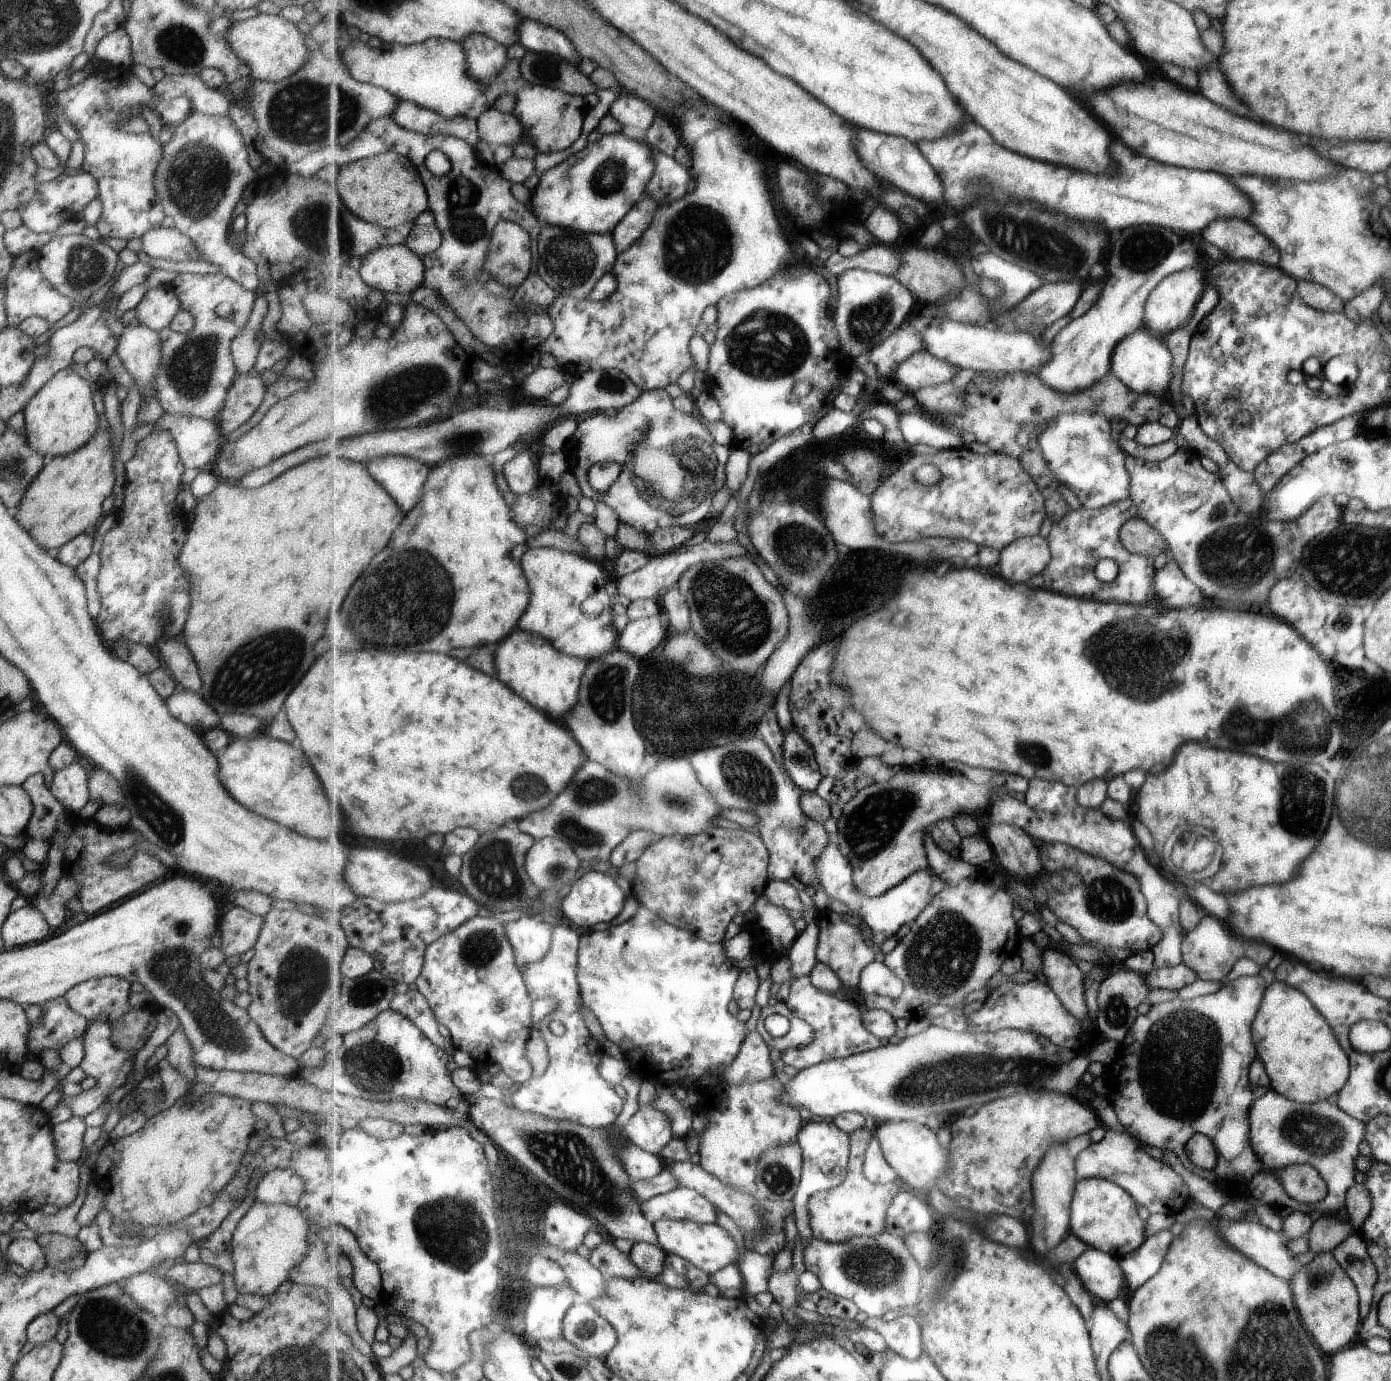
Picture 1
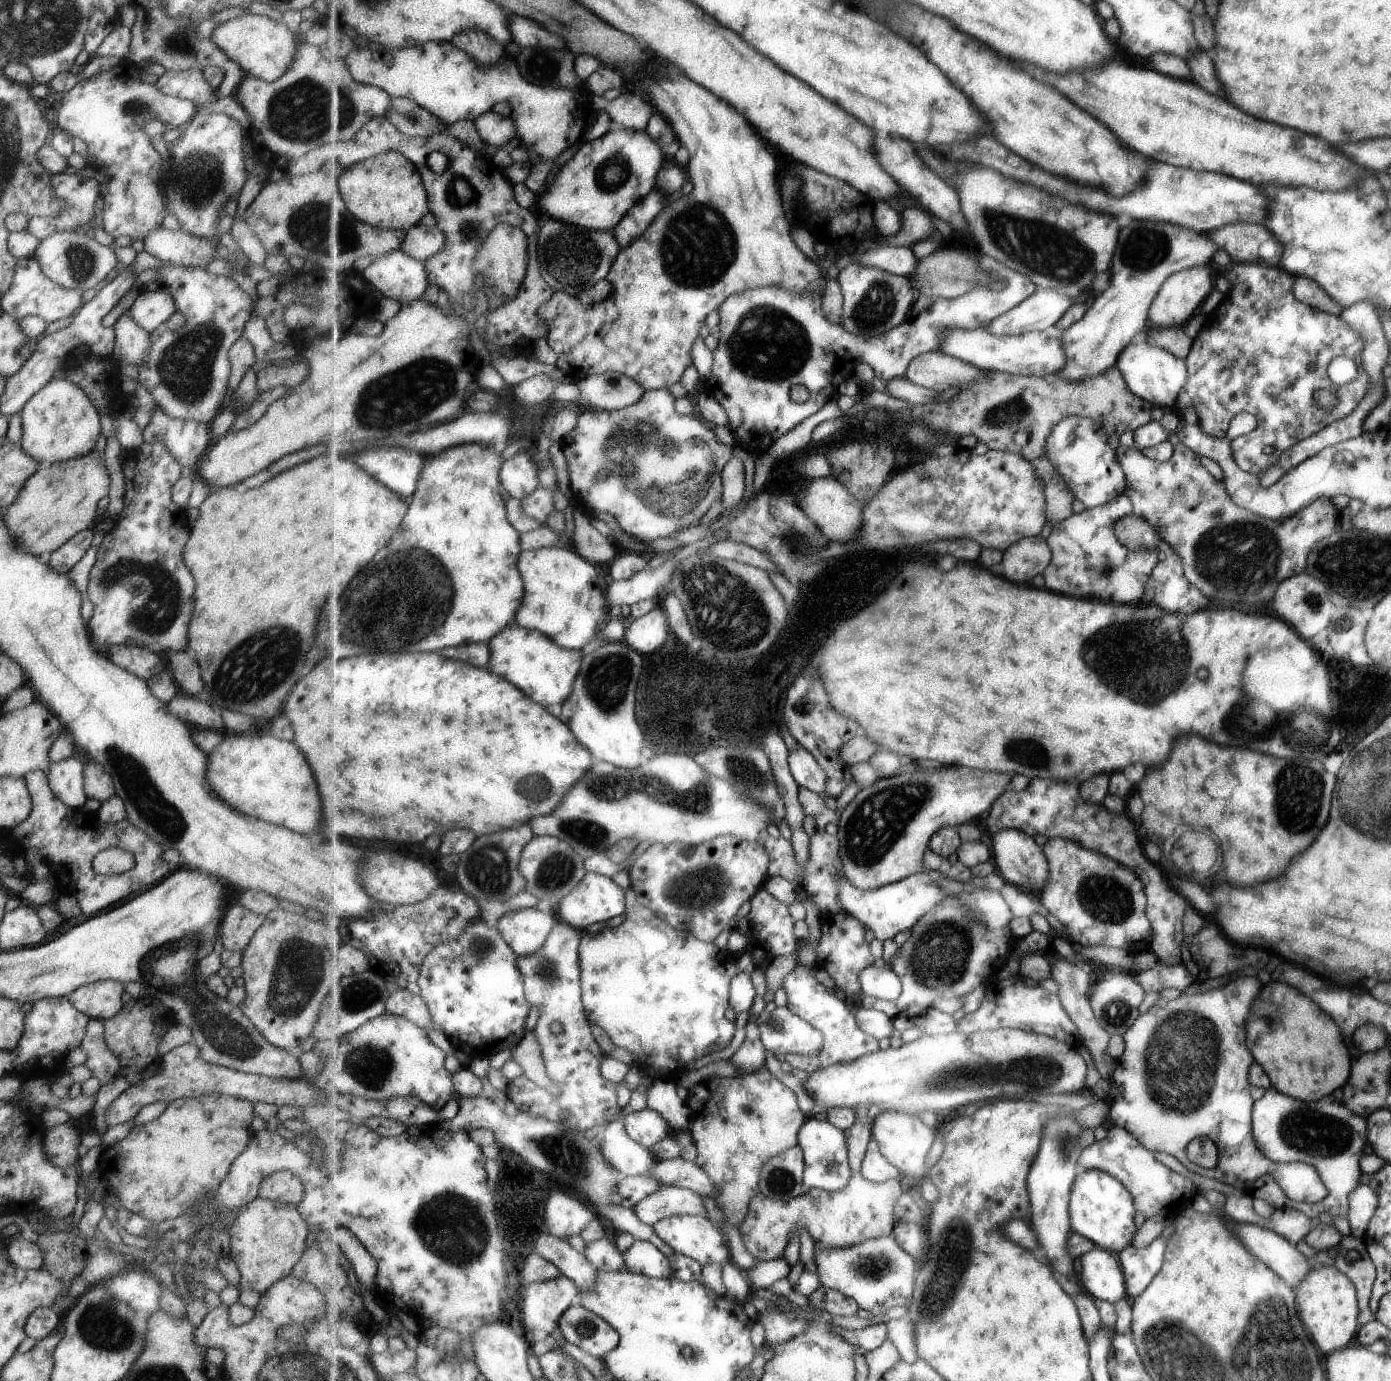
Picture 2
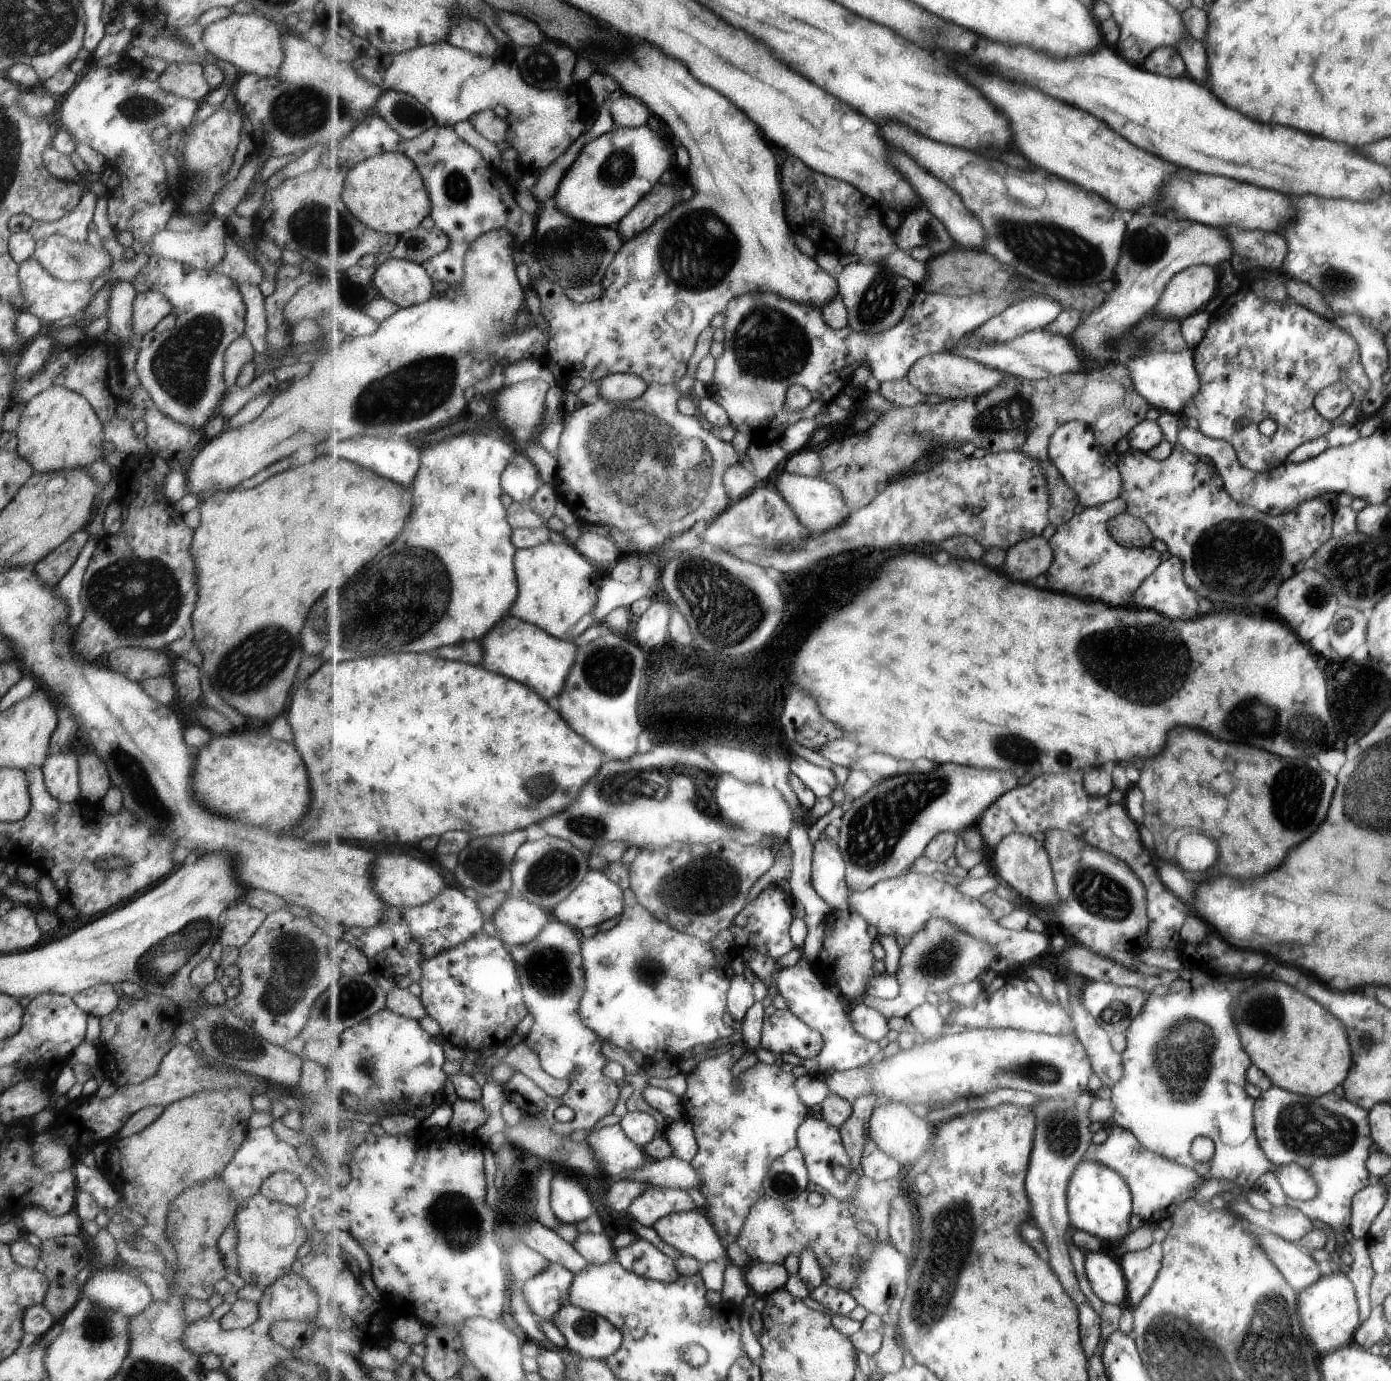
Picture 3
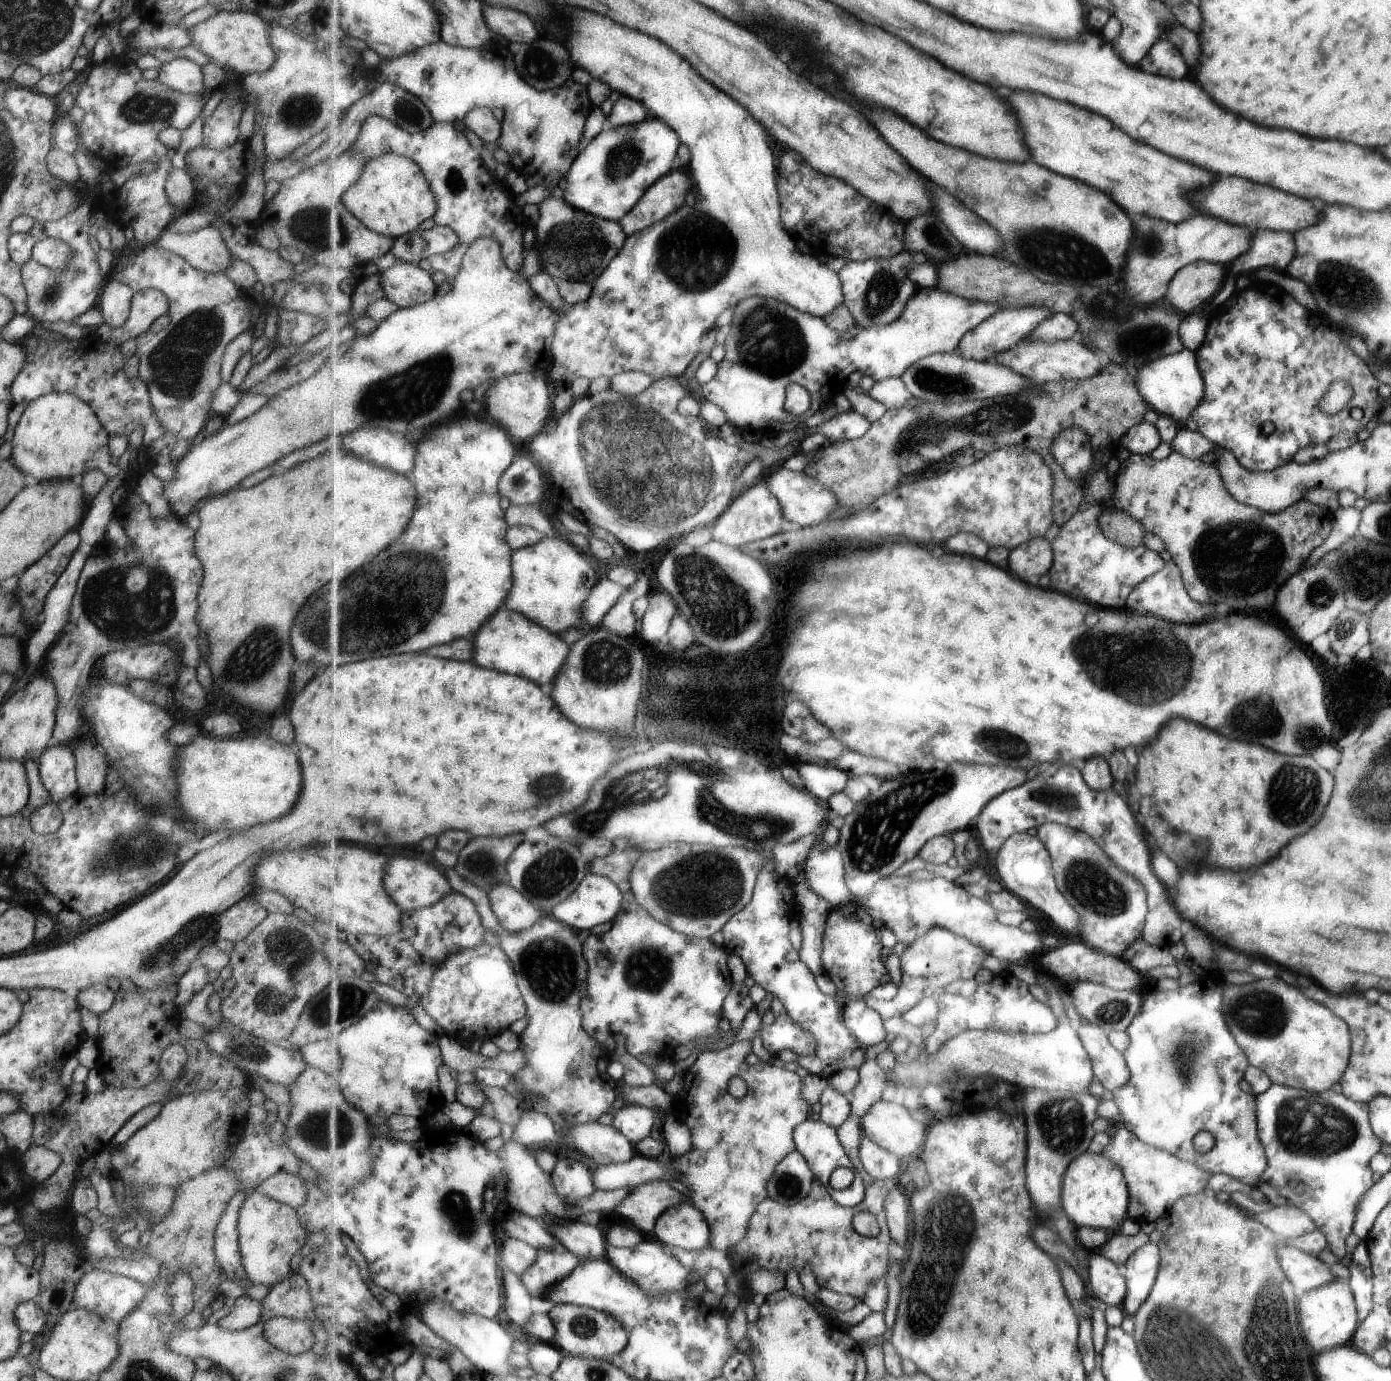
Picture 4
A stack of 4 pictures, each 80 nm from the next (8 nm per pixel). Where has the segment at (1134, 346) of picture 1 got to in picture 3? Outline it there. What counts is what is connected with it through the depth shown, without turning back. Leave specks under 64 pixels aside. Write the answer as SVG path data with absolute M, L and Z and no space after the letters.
M1192 349L1176 353L1143 353L1132 357L1127 366L1136 391L1159 412L1180 415L1186 403L1200 392L1201 380L1193 362Z

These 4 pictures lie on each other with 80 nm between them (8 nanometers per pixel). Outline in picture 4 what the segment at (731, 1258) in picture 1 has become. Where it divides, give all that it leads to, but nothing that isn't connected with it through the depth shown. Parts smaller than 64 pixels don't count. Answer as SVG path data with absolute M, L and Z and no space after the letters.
M689 1200L668 1208L657 1221L654 1236L664 1245L688 1251L708 1251L712 1246L712 1226L705 1213Z

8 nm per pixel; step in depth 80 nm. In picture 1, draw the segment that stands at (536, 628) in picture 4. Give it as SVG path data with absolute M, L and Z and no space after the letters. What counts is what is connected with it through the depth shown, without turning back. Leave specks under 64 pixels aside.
M523 630L511 632L497 648L499 680L505 680L525 700L537 704L543 712L569 712L578 702L580 686L588 662L581 657L568 655L553 646L545 637Z

